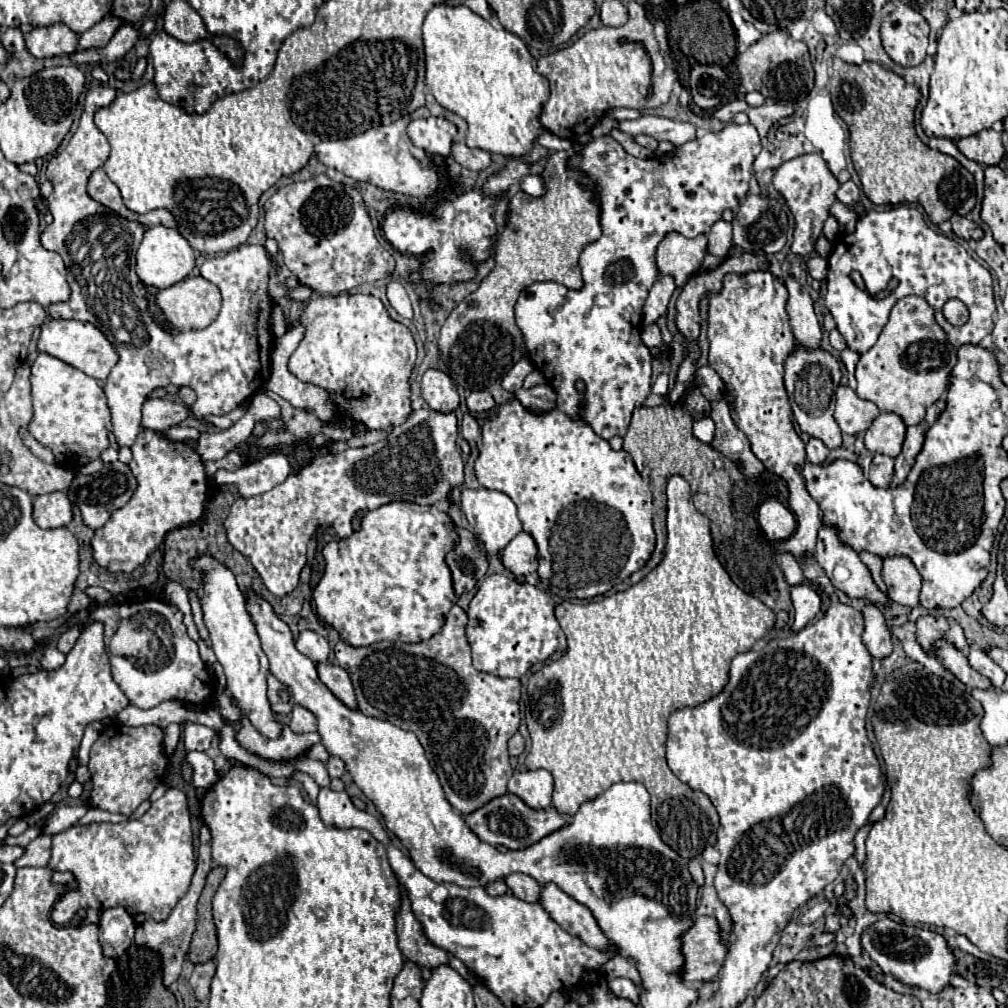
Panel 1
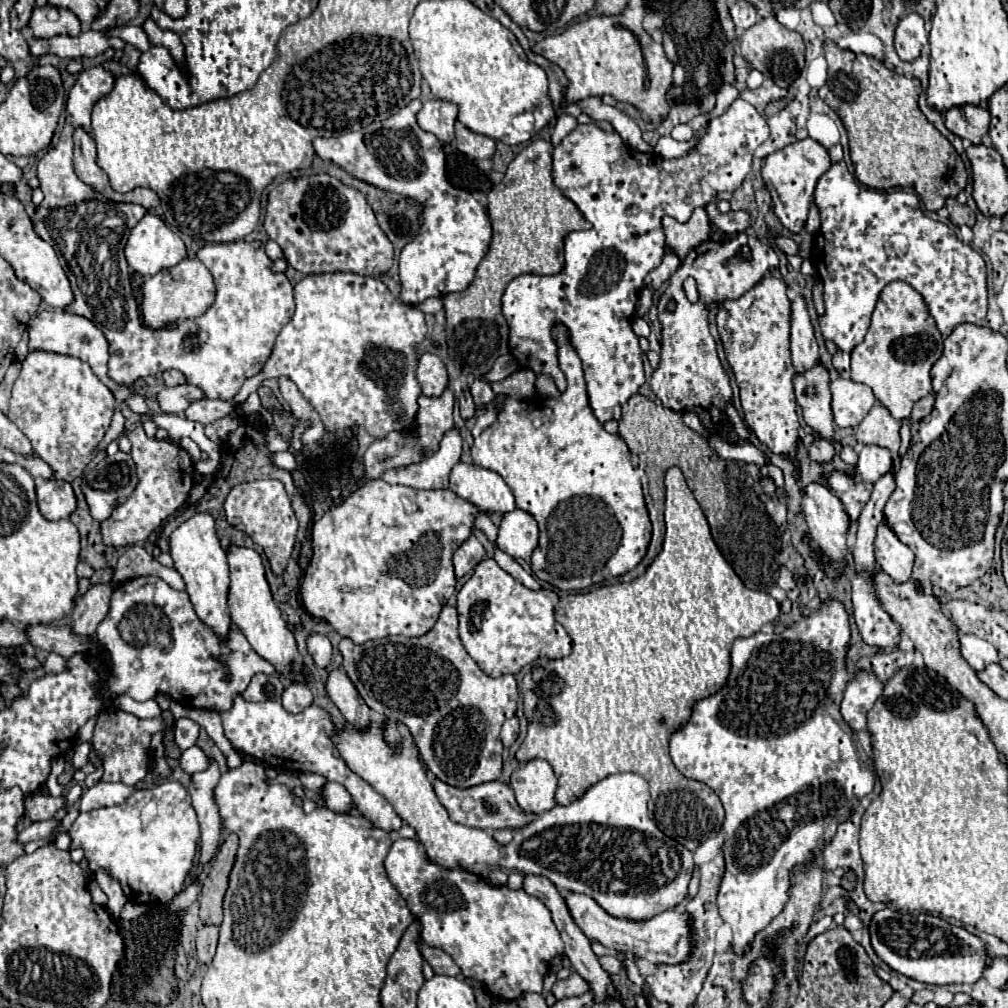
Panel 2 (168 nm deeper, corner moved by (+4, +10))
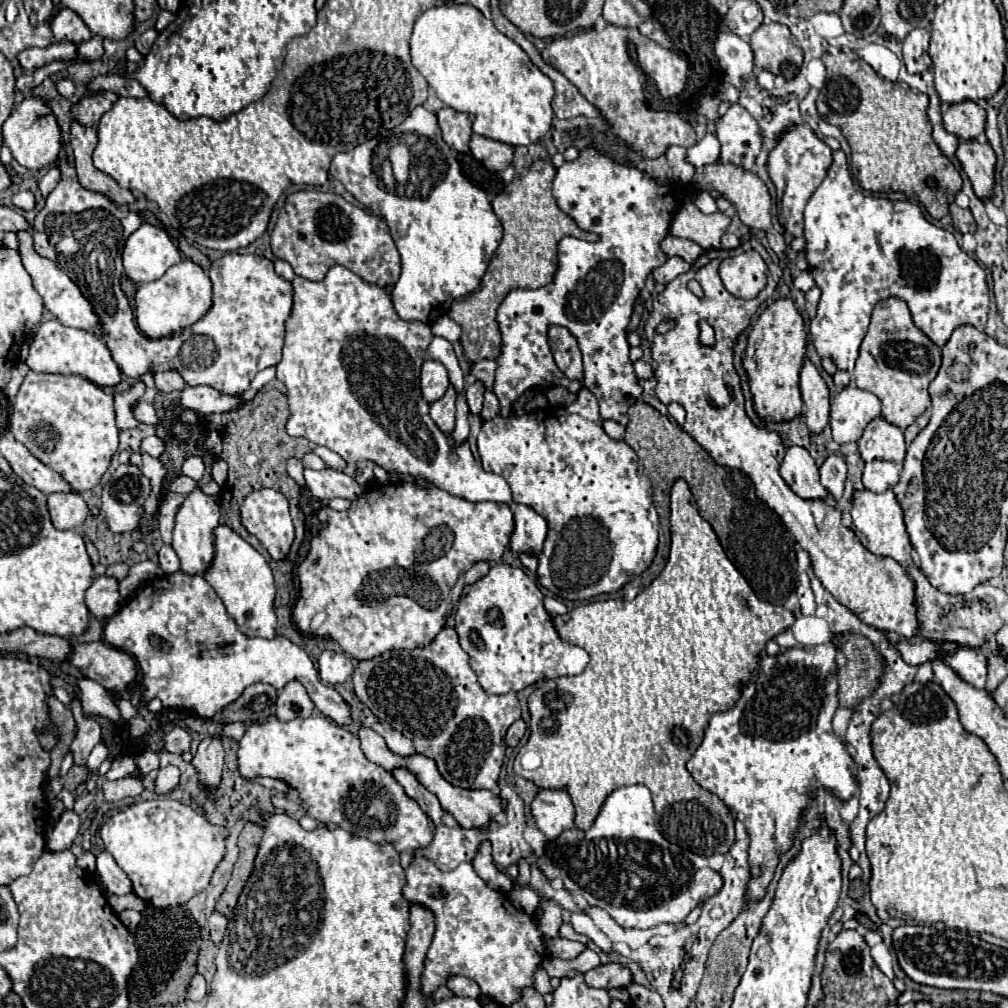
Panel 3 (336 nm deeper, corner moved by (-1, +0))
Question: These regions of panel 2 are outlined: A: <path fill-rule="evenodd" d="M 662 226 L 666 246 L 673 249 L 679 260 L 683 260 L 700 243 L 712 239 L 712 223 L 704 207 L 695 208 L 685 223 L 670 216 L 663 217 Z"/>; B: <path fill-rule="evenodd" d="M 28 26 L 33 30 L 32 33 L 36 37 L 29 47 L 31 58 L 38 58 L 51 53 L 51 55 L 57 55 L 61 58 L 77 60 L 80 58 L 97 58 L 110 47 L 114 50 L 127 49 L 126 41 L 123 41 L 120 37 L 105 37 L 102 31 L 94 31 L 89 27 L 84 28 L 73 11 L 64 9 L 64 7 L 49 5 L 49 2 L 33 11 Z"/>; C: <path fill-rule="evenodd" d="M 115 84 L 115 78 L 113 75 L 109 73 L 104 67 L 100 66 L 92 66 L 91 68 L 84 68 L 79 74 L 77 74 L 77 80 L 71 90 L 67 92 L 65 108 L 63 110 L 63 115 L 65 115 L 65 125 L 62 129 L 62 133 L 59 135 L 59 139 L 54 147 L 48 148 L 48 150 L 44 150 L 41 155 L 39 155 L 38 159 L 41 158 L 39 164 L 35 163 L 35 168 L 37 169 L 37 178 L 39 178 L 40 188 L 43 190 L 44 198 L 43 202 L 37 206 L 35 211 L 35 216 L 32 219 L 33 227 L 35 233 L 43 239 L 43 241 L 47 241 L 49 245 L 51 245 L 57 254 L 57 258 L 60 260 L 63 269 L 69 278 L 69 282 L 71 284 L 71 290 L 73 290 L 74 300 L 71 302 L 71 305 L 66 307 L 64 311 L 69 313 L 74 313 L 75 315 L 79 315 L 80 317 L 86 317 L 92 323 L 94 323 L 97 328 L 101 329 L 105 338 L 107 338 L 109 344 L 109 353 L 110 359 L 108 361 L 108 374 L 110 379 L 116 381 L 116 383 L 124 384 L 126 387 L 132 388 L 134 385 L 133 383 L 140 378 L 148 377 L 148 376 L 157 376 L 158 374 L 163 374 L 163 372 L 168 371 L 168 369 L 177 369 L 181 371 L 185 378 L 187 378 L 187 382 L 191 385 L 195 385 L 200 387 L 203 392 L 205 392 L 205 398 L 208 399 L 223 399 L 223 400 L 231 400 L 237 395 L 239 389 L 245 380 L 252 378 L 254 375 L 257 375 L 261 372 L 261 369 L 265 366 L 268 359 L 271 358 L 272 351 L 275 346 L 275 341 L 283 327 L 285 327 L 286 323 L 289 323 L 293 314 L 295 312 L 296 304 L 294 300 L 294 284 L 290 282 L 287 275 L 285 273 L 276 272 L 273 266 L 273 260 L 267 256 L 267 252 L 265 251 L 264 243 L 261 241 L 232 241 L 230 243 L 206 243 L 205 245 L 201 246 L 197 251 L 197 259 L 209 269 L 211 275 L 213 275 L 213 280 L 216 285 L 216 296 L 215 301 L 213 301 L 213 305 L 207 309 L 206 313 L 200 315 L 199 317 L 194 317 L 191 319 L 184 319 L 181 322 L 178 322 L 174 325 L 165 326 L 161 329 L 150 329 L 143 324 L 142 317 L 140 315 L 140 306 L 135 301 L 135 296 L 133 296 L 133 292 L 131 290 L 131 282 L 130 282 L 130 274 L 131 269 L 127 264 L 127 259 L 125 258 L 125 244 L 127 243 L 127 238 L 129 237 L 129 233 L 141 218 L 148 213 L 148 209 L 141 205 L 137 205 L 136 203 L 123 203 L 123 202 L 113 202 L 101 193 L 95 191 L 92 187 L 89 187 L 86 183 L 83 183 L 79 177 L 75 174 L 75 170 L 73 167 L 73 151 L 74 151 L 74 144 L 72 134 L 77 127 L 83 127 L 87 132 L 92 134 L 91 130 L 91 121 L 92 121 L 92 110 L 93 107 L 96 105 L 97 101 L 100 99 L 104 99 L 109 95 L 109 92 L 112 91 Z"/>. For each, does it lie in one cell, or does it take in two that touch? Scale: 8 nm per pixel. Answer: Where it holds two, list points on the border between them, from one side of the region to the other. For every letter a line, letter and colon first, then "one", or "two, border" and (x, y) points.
A: one
B: two, border (83, 27), (75, 35), (57, 34), (36, 38)
C: one

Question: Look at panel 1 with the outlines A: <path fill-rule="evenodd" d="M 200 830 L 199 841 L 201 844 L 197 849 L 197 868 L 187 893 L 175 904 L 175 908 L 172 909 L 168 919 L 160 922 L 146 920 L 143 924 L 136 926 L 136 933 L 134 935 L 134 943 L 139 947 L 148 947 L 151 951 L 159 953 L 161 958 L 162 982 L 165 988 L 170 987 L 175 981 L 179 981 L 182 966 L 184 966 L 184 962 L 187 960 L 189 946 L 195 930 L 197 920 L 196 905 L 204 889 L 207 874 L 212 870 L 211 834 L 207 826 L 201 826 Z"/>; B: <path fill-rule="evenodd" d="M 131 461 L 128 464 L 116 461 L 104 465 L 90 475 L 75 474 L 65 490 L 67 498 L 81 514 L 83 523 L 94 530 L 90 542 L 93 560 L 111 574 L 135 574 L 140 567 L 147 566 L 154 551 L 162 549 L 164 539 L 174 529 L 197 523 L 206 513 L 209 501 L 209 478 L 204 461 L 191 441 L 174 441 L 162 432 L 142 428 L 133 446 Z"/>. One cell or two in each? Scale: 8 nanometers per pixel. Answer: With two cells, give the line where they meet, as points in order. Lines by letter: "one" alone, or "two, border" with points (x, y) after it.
A: one
B: two, border (128, 464), (136, 483), (133, 492), (122, 506), (94, 530)

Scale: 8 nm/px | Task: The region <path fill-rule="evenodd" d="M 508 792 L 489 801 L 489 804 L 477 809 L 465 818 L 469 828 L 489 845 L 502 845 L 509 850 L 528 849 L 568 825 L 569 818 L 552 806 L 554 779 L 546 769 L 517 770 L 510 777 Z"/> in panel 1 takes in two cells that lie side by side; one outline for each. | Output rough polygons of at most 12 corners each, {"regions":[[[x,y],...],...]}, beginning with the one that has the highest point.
{"regions":[[[546,769],[517,770],[508,793],[532,809],[552,806],[554,779]],[[507,792],[465,822],[489,845],[522,850],[565,828],[553,806]]]}

